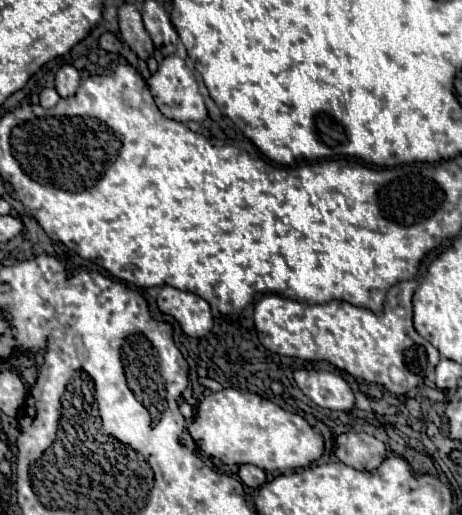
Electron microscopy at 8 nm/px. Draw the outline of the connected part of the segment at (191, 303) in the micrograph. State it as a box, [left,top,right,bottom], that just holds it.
[157,286,213,338]

